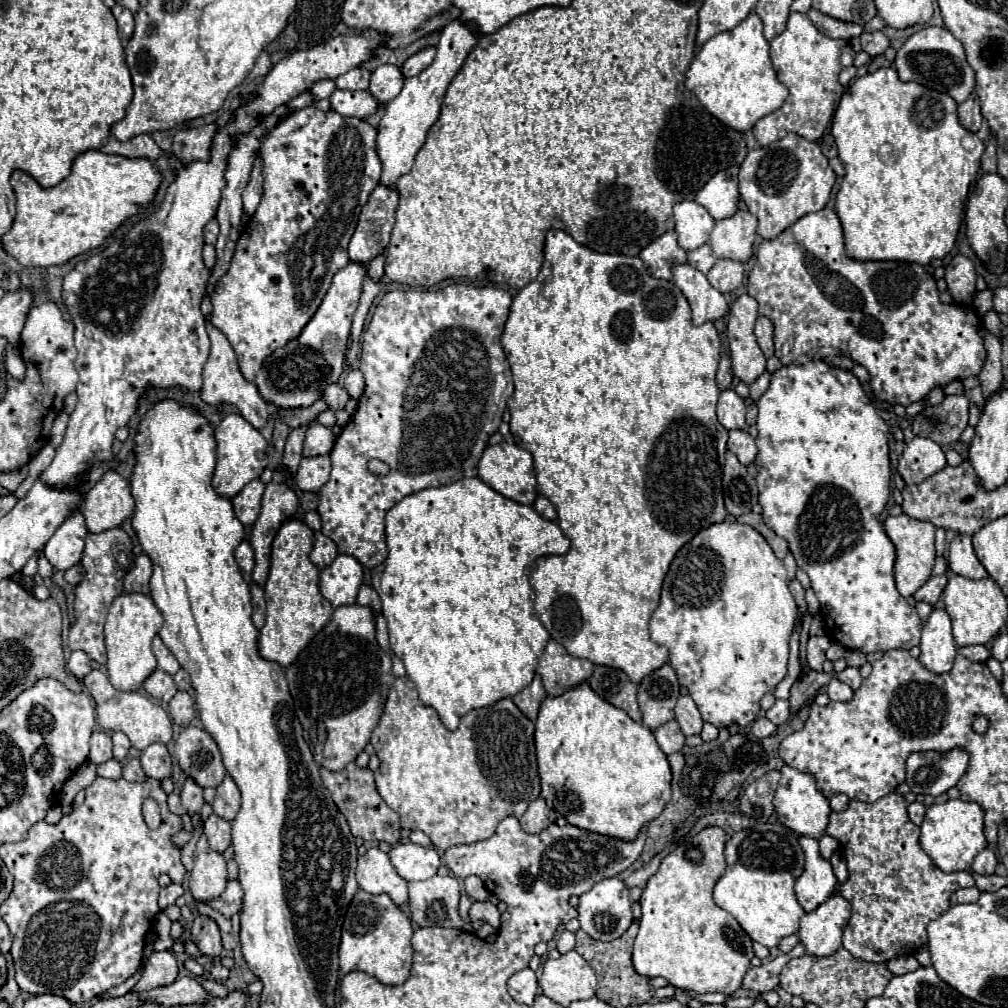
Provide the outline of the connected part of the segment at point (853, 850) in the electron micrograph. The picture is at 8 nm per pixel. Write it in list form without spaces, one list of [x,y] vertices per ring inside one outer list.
[[[896,791],[874,803],[852,801],[846,811],[832,813],[830,823],[826,827],[826,833],[840,841],[842,855],[850,871],[848,881],[840,885],[840,895],[844,895],[844,899],[850,901],[852,905],[852,917],[844,929],[842,945],[854,957],[872,963],[884,963],[892,957],[914,953],[918,947],[922,947],[928,941],[926,937],[928,923],[948,911],[950,895],[962,887],[976,885],[970,871],[944,873],[932,863],[932,859],[924,853],[924,849],[918,843],[920,827],[908,819],[908,811],[906,811],[908,801],[904,799],[904,795],[894,795],[894,793]]]

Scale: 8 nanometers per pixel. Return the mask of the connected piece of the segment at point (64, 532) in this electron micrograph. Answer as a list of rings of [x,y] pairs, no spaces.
[[[76,511],[58,527],[58,531],[44,547],[44,555],[52,563],[52,567],[66,571],[80,563],[86,535],[88,535],[86,521],[82,513]]]

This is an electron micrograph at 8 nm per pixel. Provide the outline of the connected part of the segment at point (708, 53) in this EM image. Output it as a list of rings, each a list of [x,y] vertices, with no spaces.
[[[752,11],[738,27],[718,33],[698,47],[686,73],[686,87],[716,119],[736,131],[748,131],[758,119],[780,109],[788,97],[786,85],[778,81],[772,69],[768,49],[770,45],[762,33],[762,21]]]

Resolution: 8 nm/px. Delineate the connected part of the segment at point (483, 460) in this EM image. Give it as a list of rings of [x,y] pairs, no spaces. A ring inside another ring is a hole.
[[[506,441],[486,447],[486,451],[480,457],[478,463],[478,477],[490,485],[492,489],[496,489],[500,495],[522,503],[522,505],[532,505],[534,499],[538,497],[538,483],[534,477],[534,465],[532,465],[532,455],[526,449],[520,449],[518,445],[508,445]]]

